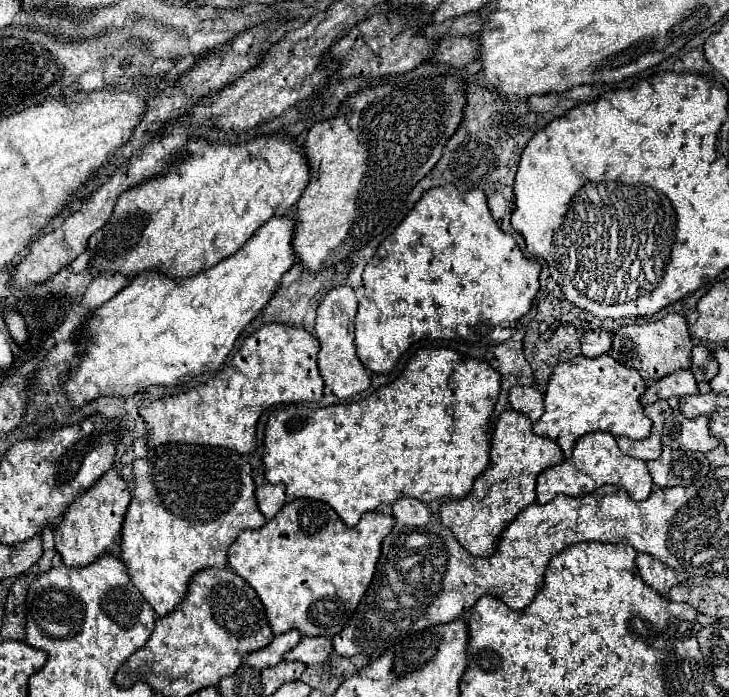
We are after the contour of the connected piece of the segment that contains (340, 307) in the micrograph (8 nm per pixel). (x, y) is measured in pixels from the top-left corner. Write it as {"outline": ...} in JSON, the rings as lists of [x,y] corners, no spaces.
{"outline":[[[339,286],[333,288],[325,300],[317,308],[317,320],[315,320],[315,336],[321,342],[319,350],[319,372],[325,380],[325,386],[337,396],[337,398],[349,398],[353,394],[359,394],[369,388],[369,376],[361,360],[355,352],[353,342],[353,320],[357,314],[357,298],[353,288]]]}

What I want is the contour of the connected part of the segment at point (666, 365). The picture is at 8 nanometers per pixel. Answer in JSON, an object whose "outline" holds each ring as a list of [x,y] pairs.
{"outline":[[[669,314],[653,324],[621,326],[621,330],[613,334],[613,348],[609,354],[623,366],[635,368],[653,380],[661,380],[677,370],[685,370],[691,366],[691,348],[693,344],[685,316]]]}

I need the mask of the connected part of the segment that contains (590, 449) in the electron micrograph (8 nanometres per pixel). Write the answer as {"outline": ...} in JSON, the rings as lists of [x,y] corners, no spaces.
{"outline":[[[591,432],[591,434],[585,434],[575,444],[573,456],[569,460],[561,462],[557,466],[551,466],[539,474],[539,478],[537,478],[537,502],[547,504],[559,494],[585,496],[585,494],[591,494],[593,490],[601,488],[603,484],[615,484],[615,486],[625,488],[629,492],[629,496],[637,502],[645,500],[653,490],[653,480],[649,476],[647,462],[621,454],[617,440],[611,434]]]}

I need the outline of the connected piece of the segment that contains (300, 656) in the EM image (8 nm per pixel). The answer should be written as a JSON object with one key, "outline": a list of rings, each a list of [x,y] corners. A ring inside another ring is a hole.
{"outline":[[[325,636],[301,638],[299,646],[295,646],[293,650],[289,650],[289,654],[285,654],[285,660],[297,660],[303,664],[321,664],[327,662],[331,652],[333,652],[331,638]]]}

